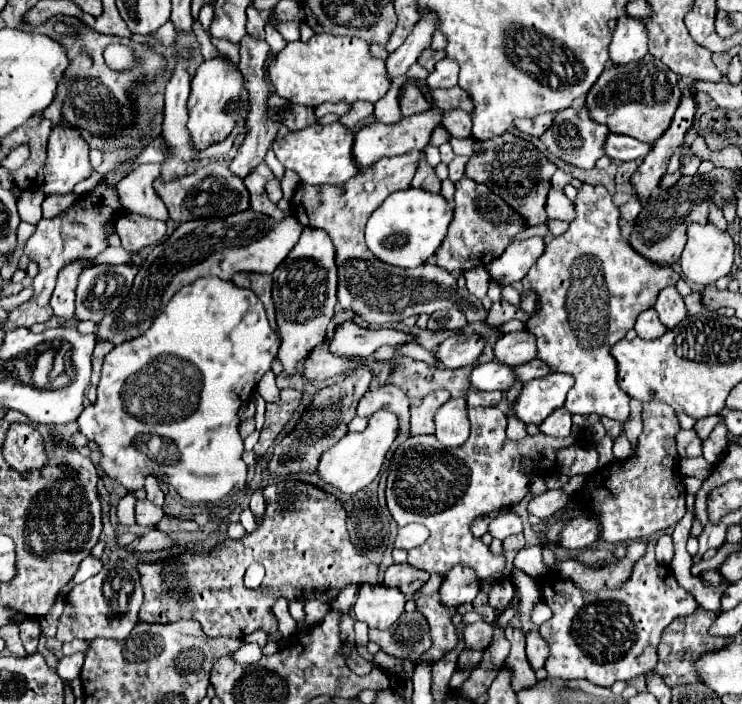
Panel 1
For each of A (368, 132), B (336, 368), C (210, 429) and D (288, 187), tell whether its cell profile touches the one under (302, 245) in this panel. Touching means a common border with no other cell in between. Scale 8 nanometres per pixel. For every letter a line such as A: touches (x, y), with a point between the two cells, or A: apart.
A: apart
B: touches (309, 354)
C: touches (279, 344)
D: apart

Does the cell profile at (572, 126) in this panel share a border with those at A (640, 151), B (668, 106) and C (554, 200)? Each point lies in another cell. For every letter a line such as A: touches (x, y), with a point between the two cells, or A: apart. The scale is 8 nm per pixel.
A: touches (603, 143)
B: touches (595, 119)
C: apart

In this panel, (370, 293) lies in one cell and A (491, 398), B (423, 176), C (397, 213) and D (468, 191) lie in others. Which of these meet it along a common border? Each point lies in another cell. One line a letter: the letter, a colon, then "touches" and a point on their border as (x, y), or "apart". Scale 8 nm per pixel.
A: apart
B: touches (416, 169)
C: touches (369, 248)
D: touches (441, 267)

